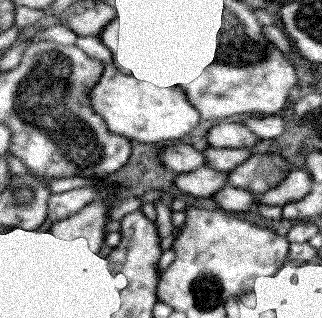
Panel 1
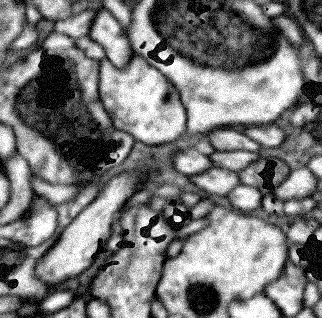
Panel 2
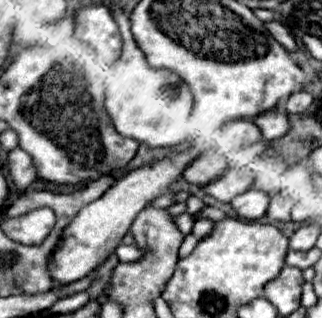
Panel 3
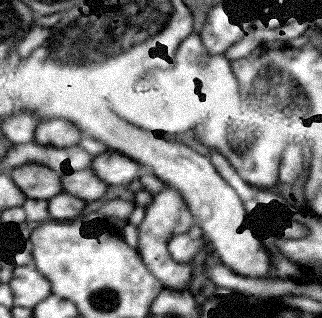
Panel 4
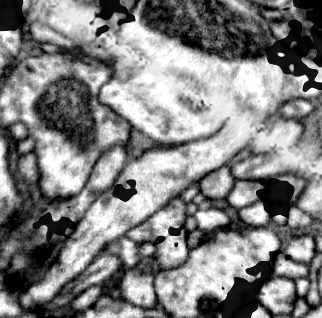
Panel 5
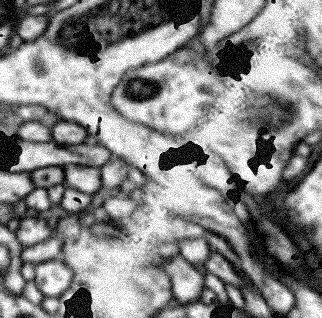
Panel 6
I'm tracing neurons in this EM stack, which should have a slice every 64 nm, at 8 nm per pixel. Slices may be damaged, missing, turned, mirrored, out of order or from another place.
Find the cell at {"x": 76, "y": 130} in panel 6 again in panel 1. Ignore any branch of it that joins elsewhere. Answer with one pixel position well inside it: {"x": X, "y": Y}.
{"x": 227, "y": 135}

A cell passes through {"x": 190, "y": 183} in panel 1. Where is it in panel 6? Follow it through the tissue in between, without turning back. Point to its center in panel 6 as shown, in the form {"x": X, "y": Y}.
{"x": 86, "y": 180}

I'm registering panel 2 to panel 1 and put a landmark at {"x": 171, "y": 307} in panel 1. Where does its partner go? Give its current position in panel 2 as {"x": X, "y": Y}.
{"x": 169, "y": 308}

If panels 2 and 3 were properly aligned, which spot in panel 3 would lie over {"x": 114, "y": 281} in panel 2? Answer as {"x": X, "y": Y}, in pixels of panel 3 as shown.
{"x": 120, "y": 287}

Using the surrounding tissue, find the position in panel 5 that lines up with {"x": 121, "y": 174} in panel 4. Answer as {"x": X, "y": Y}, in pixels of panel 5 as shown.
{"x": 206, "y": 187}

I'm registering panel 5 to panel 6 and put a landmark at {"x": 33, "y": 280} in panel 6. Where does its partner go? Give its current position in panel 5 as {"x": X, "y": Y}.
{"x": 294, "y": 298}

